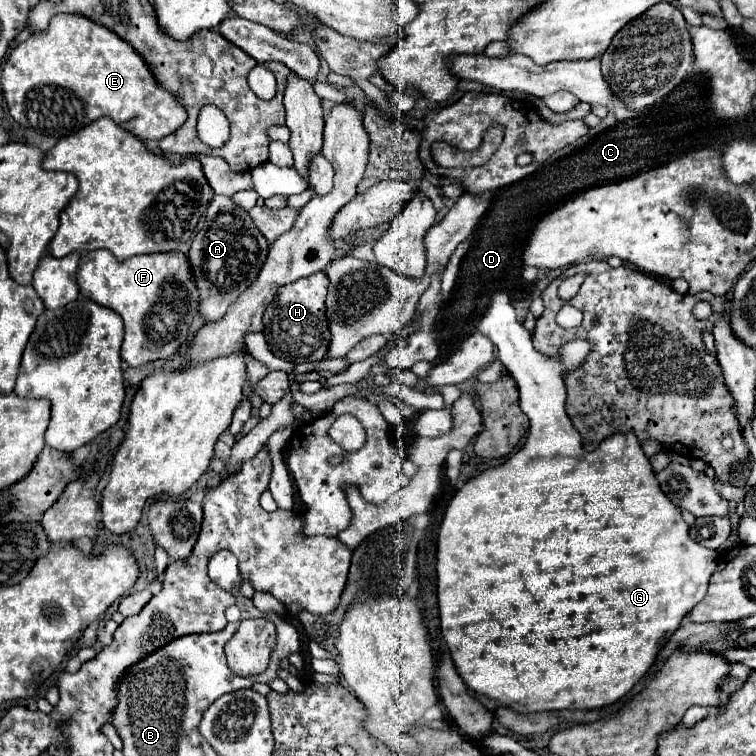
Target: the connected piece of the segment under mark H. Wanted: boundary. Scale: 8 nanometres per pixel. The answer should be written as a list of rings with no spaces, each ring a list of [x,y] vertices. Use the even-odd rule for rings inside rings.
[[[314,272],[278,290],[278,296],[264,310],[264,336],[270,350],[294,364],[322,360],[330,348],[330,328],[326,318],[326,288],[328,276],[324,272]]]

